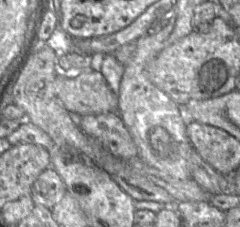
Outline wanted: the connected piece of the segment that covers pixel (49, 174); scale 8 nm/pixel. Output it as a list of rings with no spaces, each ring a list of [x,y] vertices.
[[[49,166],[37,177],[31,187],[31,196],[35,204],[52,209],[67,192],[60,175]]]

